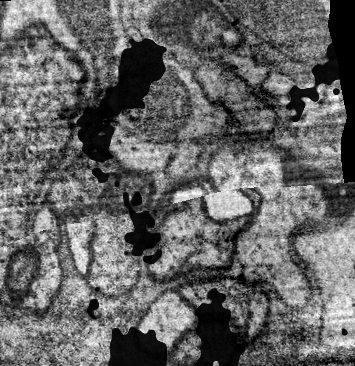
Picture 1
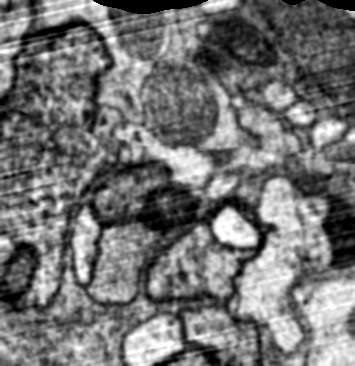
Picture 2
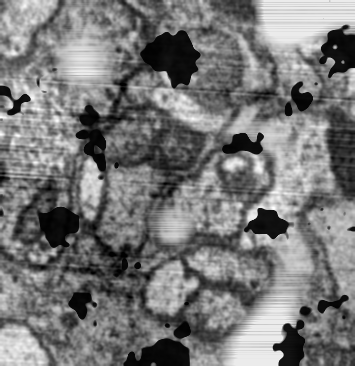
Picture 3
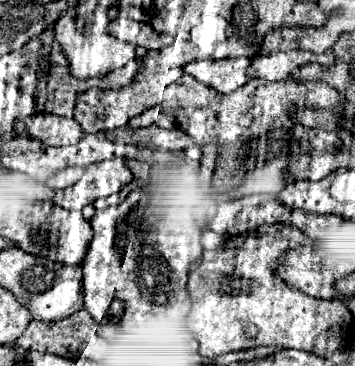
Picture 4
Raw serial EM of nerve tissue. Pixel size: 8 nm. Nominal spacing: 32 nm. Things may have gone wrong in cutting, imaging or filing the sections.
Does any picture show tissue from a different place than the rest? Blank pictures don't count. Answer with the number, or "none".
4

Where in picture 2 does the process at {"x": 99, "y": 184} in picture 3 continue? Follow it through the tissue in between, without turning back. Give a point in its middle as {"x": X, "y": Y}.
{"x": 87, "y": 230}

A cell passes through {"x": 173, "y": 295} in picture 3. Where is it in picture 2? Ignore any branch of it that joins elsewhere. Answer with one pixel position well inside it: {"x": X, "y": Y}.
{"x": 156, "y": 340}

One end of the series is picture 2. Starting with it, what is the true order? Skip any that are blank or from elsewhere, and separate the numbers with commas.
2, 1, 3

